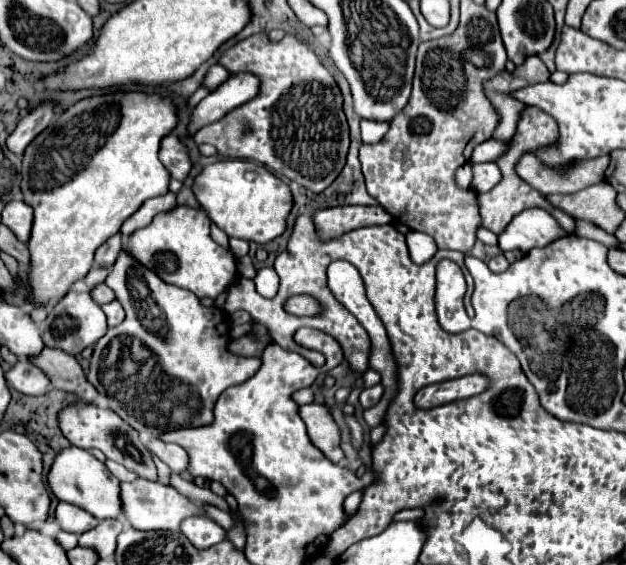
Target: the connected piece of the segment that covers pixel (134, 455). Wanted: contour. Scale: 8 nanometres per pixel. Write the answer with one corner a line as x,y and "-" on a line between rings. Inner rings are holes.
83,405
81,409
67,407
59,413
59,425
61,425
63,435
71,441
71,445
83,447
83,449
93,449
93,447
101,449
107,455
107,459
121,463
129,471
137,473
137,477
157,481
157,467
153,463
151,453
139,441
137,431
131,425
127,425
117,413
113,413
109,409
95,407
95,405

